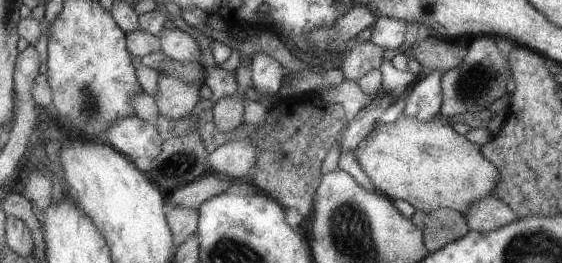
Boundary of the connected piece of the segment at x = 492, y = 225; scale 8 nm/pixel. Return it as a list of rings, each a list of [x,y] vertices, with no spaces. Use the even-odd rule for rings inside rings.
[[[497,195],[472,201],[472,207],[464,213],[467,227],[472,231],[488,233],[520,219],[514,210],[497,198]]]

